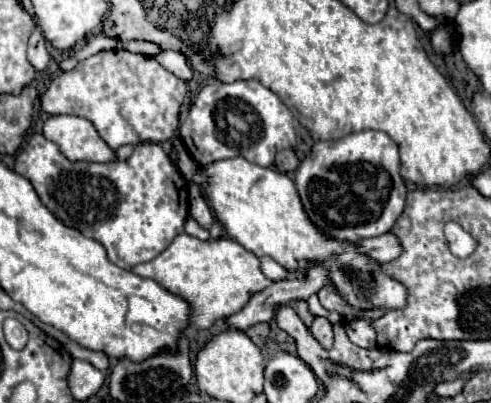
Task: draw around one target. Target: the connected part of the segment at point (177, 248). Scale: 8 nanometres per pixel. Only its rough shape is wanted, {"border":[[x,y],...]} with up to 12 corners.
{"border":[[185,232],[133,272],[193,304],[191,326],[271,284],[233,238]]}

